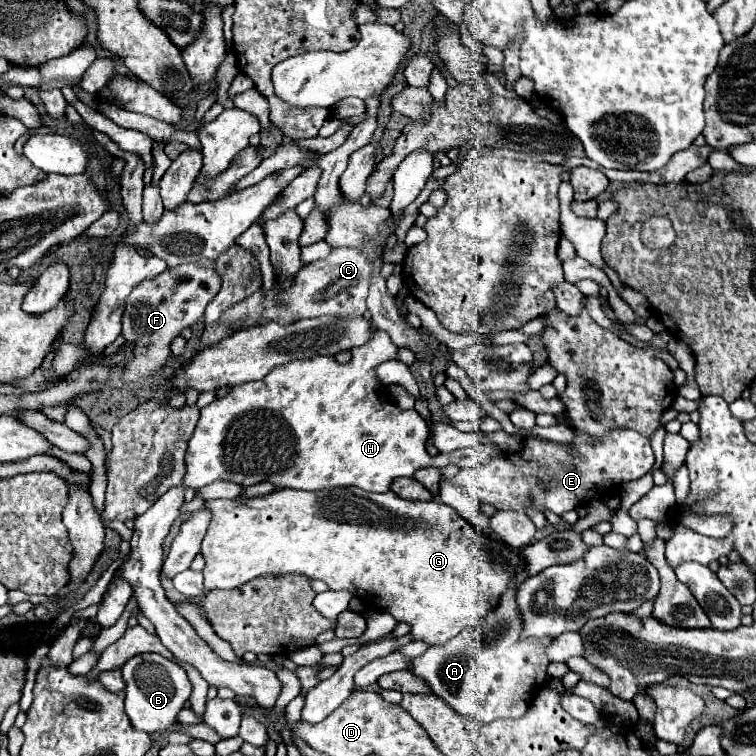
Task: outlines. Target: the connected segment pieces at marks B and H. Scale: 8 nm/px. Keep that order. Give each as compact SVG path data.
M141 653L129 659L121 671L127 685L125 711L131 719L131 725L145 733L169 729L171 723L177 719L179 709L185 705L191 693L191 683L185 675L185 669L175 661L161 657L159 653Z
M373 329L375 333L371 335L371 339L367 341L367 353L363 357L363 363L357 363L357 359L353 357L353 361L349 365L339 365L331 355L315 355L315 357L307 357L307 359L293 359L281 367L275 367L269 375L265 375L263 379L259 381L251 381L251 383L243 383L239 387L233 387L225 397L221 399L215 399L211 405L207 405L205 409L201 409L201 417L197 421L197 427L195 427L195 433L193 437L189 439L189 449L187 449L187 455L185 455L185 461L187 461L187 475L183 479L183 487L205 487L213 481L231 481L231 483L237 483L237 485L243 485L243 487L249 487L249 485L257 485L261 481L269 481L275 485L277 491L289 487L289 489L303 489L303 491L323 491L323 489L335 489L335 487L359 487L359 489L365 489L365 491L375 491L375 493L385 493L389 491L389 485L395 477L411 477L417 469L423 469L423 467L443 467L443 465L449 465L453 463L460 469L465 467L475 467L484 463L487 463L495 455L499 455L499 451L488 450L486 446L481 446L479 449L465 448L458 449L451 453L439 453L437 456L431 456L425 449L425 441L427 441L427 435L429 435L429 427L425 423L425 419L413 409L413 411L405 411L401 407L395 407L395 403L389 399L387 391L383 389L383 395L381 395L381 387L377 383L377 377L375 377L375 367L387 359L395 359L395 353L397 353L397 347L393 345L393 341L389 339L389 335L381 329Z

